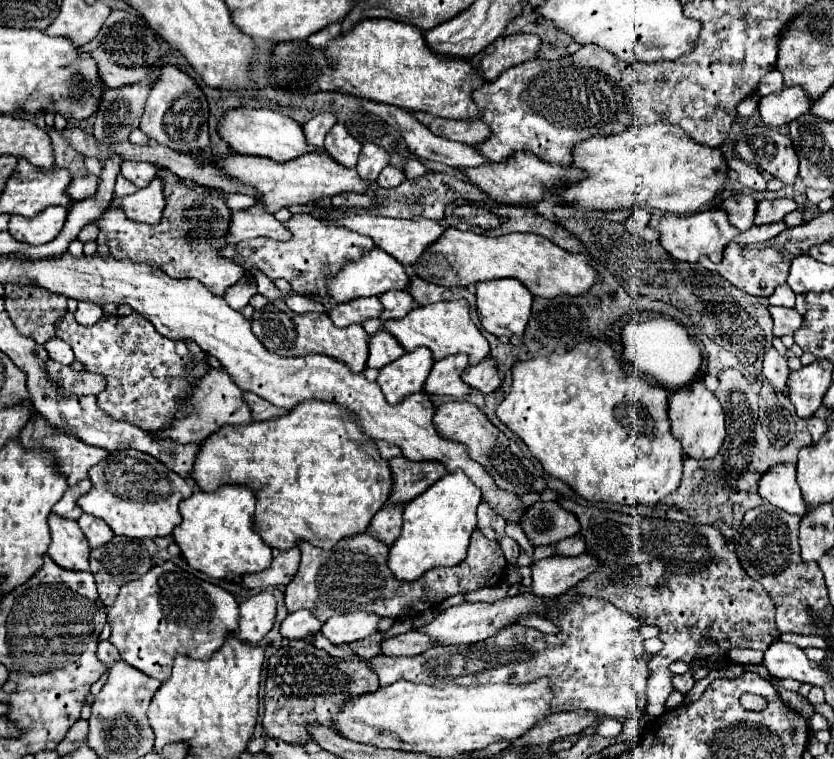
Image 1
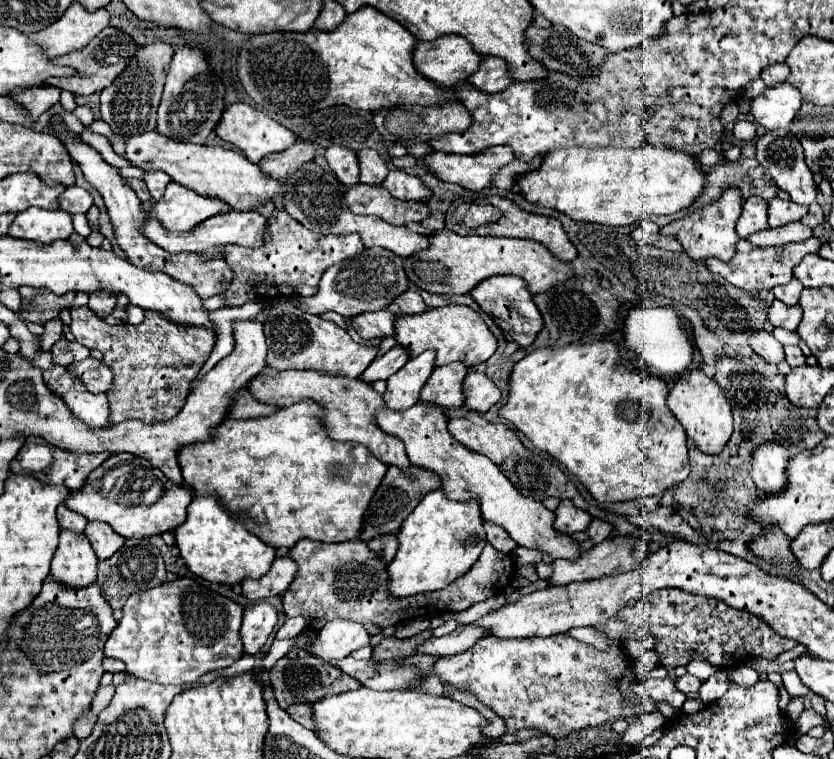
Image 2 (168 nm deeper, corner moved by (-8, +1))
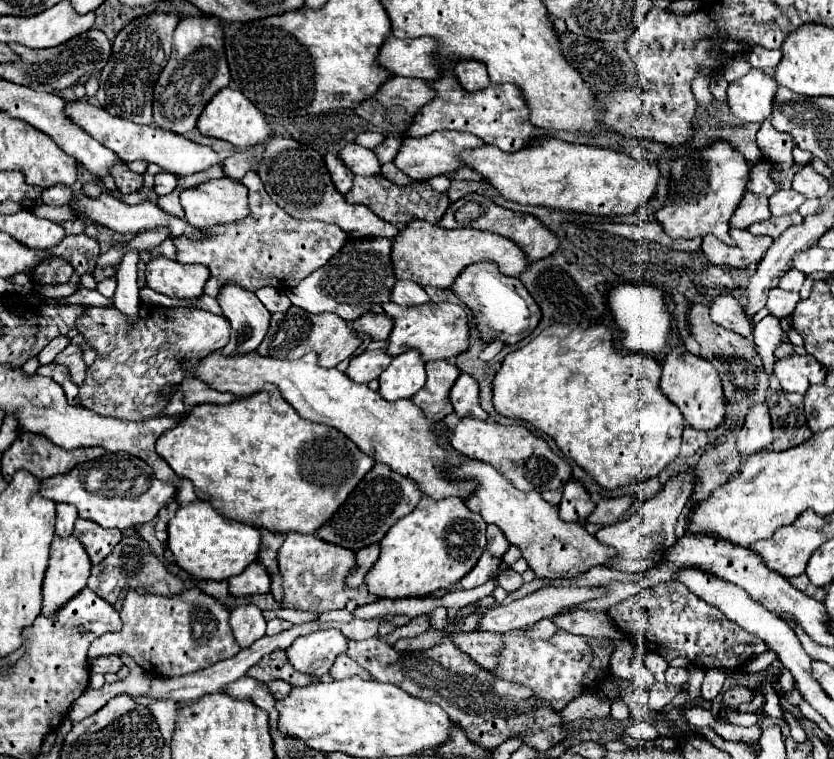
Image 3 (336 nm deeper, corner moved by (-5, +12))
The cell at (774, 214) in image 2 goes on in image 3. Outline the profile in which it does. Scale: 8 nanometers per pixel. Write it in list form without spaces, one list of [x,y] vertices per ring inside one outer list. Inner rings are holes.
[[[777,190],[773,196],[769,196],[769,208],[771,216],[783,216],[795,212],[805,202],[805,196],[793,190]]]

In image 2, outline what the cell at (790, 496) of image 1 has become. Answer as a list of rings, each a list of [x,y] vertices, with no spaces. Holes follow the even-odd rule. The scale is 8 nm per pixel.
[[[766,441],[760,443],[752,451],[750,459],[750,477],[754,479],[760,491],[780,491],[786,485],[786,465],[788,465],[788,451],[776,443]]]

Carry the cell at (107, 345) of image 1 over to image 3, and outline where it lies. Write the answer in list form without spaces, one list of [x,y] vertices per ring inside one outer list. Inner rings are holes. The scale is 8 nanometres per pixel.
[[[87,306],[77,320],[77,328],[89,346],[97,350],[89,380],[81,386],[81,406],[101,416],[125,420],[159,416],[171,400],[161,390],[175,390],[191,366],[229,342],[231,332],[227,318],[199,308],[153,308],[153,318],[129,322],[129,316],[117,308]]]

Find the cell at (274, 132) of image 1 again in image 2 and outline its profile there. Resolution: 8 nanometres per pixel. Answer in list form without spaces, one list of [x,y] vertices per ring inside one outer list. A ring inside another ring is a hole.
[[[232,103],[226,107],[226,111],[220,117],[220,123],[216,125],[216,135],[232,145],[236,145],[252,163],[258,163],[270,153],[280,153],[296,143],[296,135],[286,129],[284,125],[270,119],[266,113],[250,107],[248,103]]]

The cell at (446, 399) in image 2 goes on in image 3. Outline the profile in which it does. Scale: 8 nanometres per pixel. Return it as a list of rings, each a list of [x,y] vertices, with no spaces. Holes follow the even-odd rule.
[[[447,360],[427,362],[427,384],[411,398],[427,418],[441,420],[449,412],[453,412],[453,406],[449,402],[449,392],[459,372],[461,370],[455,364],[449,364]]]

